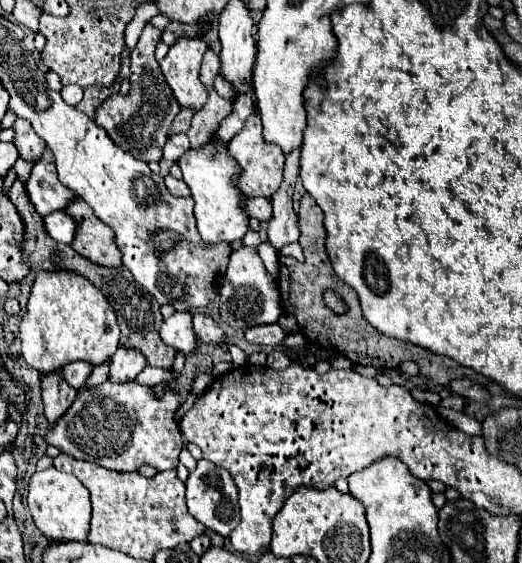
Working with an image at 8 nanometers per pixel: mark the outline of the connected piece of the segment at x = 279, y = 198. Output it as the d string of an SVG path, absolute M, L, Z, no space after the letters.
M301 149L293 150L293 154L286 157L283 182L278 191L273 195L273 218L269 224L269 240L275 244L277 250L283 248L287 242L299 240L299 224L297 214L293 212L293 191L295 180L299 176L299 162Z

